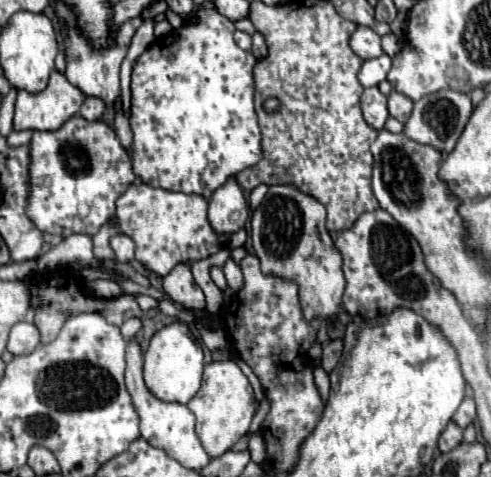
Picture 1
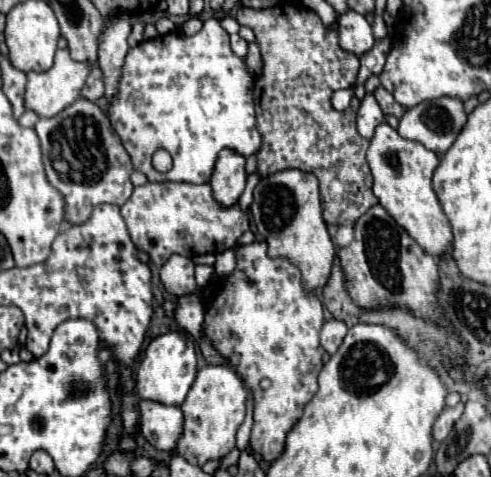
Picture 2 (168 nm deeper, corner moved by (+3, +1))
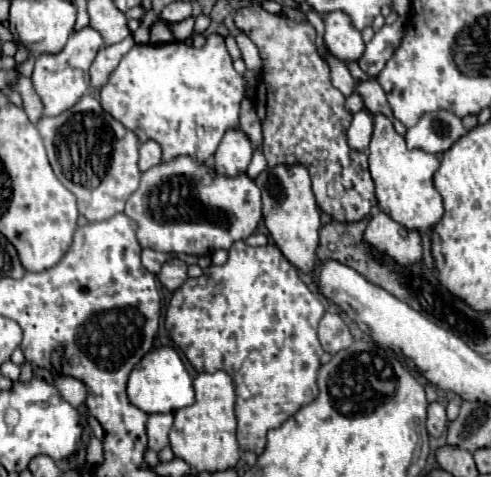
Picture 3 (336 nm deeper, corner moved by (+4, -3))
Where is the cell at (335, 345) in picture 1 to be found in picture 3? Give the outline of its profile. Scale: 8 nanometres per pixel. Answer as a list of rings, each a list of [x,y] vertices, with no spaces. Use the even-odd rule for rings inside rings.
[[[336,312],[324,314],[324,318],[320,320],[320,326],[318,326],[318,338],[320,338],[324,352],[328,352],[328,354],[336,354],[338,350],[344,350],[354,340],[348,326]]]

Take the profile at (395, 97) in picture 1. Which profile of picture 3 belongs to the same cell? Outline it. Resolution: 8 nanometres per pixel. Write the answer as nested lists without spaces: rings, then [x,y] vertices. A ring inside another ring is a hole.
[[[374,78],[366,80],[366,82],[360,82],[360,86],[356,86],[356,92],[362,96],[368,112],[384,114],[384,116],[392,118],[392,110],[390,110],[390,104],[386,100],[386,94]]]

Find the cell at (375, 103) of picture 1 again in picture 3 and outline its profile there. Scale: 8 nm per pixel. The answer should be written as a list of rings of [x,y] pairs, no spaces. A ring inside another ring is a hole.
[[[360,110],[354,114],[352,126],[348,128],[348,142],[354,150],[366,150],[372,138],[374,130],[374,116],[366,110]]]

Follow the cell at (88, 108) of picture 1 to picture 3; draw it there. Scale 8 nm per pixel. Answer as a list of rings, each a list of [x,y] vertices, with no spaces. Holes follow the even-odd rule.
[[[124,38],[122,42],[114,44],[114,46],[106,46],[98,50],[96,60],[90,66],[90,86],[94,90],[100,90],[106,86],[110,74],[116,70],[120,58],[134,46],[134,38]]]

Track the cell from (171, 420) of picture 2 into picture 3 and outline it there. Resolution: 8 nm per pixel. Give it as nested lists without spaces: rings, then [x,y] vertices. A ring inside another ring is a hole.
[[[150,414],[148,416],[148,424],[146,424],[148,448],[158,452],[164,446],[168,446],[168,432],[170,432],[172,422],[174,422],[172,414]]]

